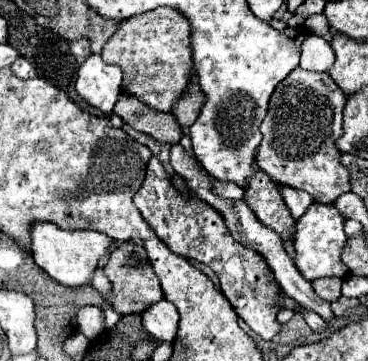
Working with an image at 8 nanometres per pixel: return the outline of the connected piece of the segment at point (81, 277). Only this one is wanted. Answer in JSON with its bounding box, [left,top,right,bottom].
[32,223,116,287]

